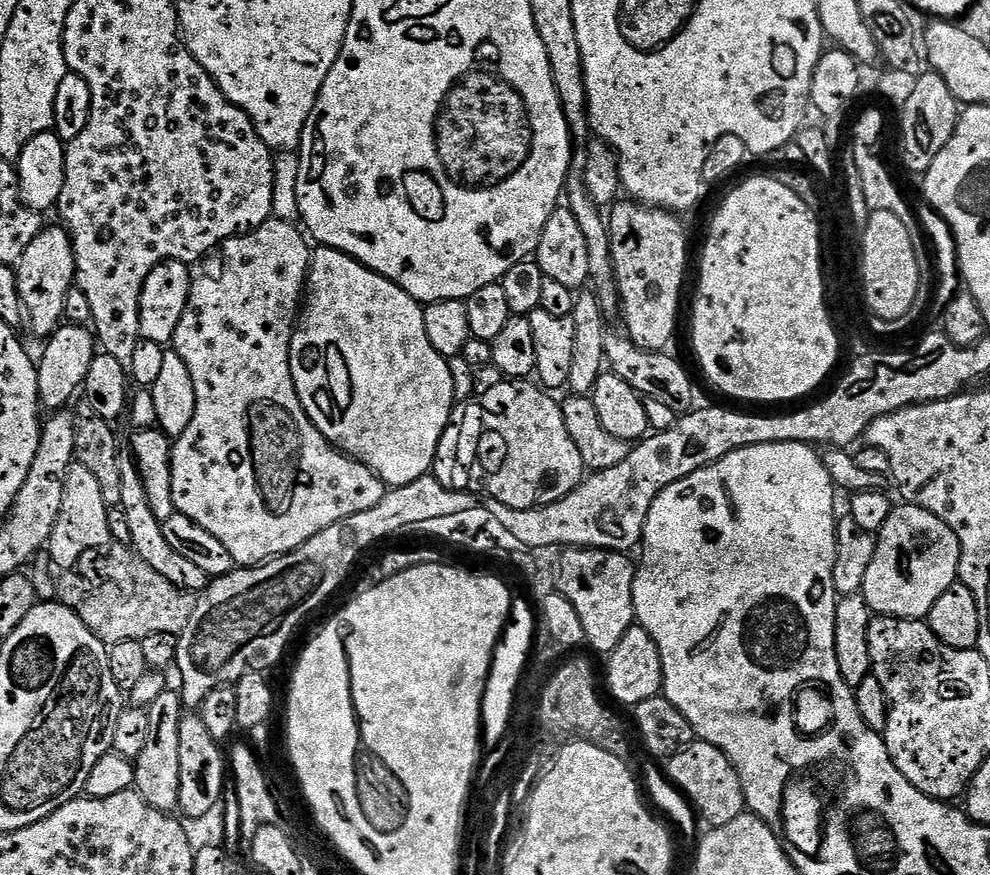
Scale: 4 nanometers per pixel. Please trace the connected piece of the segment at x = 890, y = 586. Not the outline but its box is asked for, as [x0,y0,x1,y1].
[862,503,960,620]

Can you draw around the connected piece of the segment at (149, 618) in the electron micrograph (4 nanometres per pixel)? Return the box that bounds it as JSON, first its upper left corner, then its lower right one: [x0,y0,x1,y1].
[55,555,197,645]

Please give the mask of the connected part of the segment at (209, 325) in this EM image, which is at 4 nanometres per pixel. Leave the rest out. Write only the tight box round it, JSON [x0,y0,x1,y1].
[170,220,386,568]

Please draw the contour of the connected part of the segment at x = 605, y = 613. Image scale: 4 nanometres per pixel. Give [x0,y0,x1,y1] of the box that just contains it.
[558,547,637,654]

